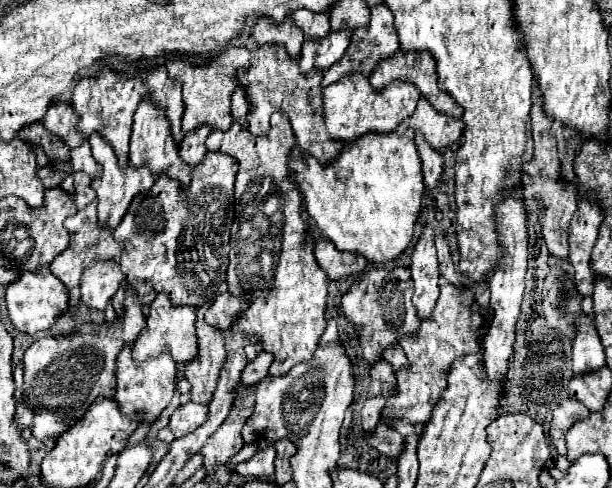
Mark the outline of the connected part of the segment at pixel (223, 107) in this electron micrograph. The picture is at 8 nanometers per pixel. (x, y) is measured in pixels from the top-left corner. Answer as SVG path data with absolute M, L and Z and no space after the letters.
M231 47L223 51L217 59L211 59L201 65L191 65L183 59L169 59L167 71L169 77L183 81L183 103L185 103L185 115L183 115L183 131L189 133L197 129L199 125L209 125L211 129L229 129L233 123L233 117L229 113L229 97L233 89L237 89L237 71L249 67L251 53L245 47Z

